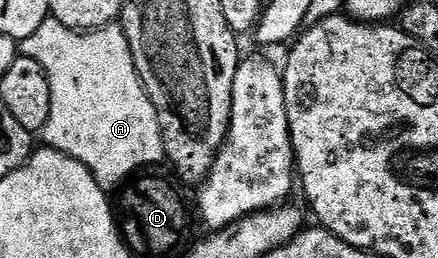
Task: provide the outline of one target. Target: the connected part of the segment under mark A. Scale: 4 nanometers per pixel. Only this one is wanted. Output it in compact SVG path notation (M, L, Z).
M50 17L43 21L43 25L39 25L39 29L35 29L35 33L31 33L31 37L20 40L19 51L24 58L34 59L39 61L39 65L43 65L51 85L51 117L47 121L43 132L43 138L45 138L43 140L44 146L54 147L55 150L61 151L64 155L75 157L75 161L82 163L93 174L97 184L106 189L119 186L128 175L134 174L133 176L136 176L138 174L136 171L140 167L149 167L152 163L162 162L165 159L165 142L161 136L161 126L159 125L159 117L155 113L155 105L151 105L151 101L145 92L145 86L141 84L141 78L135 69L135 61L131 57L129 42L120 26L110 25L102 27L99 31L82 33L67 29L67 25L63 25L58 19Z

